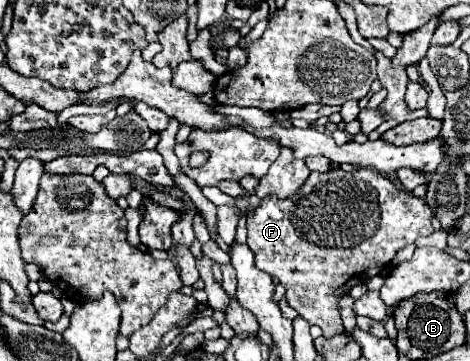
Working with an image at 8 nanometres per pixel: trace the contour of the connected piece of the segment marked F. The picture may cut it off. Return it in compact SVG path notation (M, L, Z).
M330 169L326 173L310 173L306 185L286 201L278 197L264 197L260 207L248 215L248 247L256 255L258 269L270 273L286 287L286 301L298 311L310 325L318 325L324 337L344 333L338 301L344 293L350 293L354 285L366 283L370 277L380 275L390 265L398 249L414 243L420 235L430 235L432 209L424 199L412 193L400 191L372 169L354 169L350 173L342 169Z

